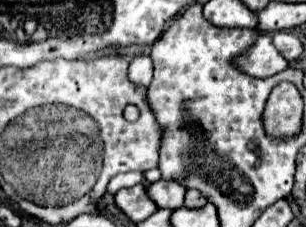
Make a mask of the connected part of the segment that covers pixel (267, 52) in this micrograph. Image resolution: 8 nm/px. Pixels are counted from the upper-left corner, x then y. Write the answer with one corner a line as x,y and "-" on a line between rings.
263,33
245,53
241,53
241,57
233,59
233,65
237,69
243,69
245,75
265,79
287,69
288,61
280,53
273,51
271,37

